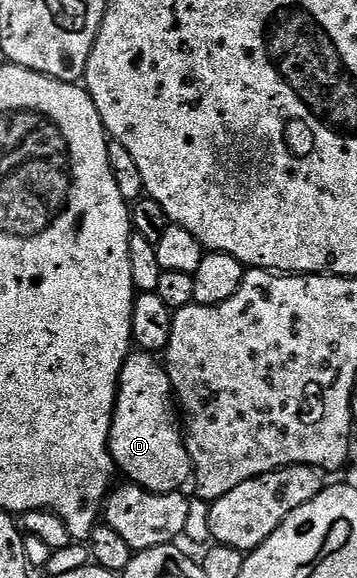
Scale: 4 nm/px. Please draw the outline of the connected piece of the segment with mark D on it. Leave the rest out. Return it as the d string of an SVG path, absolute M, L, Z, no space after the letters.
M133 352L123 364L109 433L109 452L116 469L120 473L122 470L130 483L156 494L180 491L181 485L190 481L189 449L185 446L173 385L164 365L154 355Z

